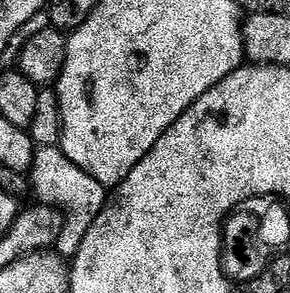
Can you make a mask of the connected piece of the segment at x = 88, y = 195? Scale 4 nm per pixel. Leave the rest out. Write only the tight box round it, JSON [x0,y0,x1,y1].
[29,146,109,260]

